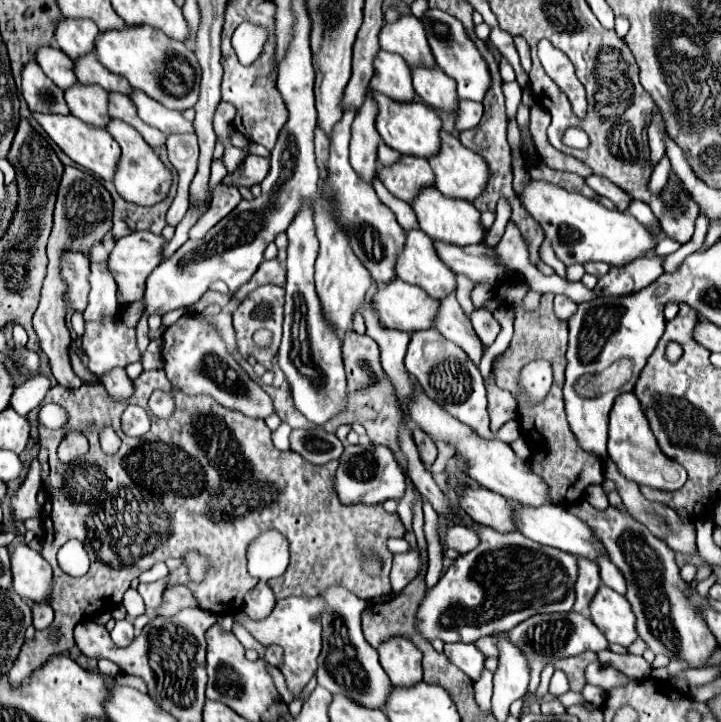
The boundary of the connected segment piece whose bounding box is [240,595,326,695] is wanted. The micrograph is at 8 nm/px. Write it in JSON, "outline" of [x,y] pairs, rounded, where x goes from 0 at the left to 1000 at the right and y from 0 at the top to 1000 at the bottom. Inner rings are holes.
{"outline":[[[438,824],[438,827],[397,827],[397,830],[386,830],[377,852],[372,852],[372,857],[363,857],[361,863],[347,860],[338,849],[333,849],[336,866],[350,877],[350,882],[355,888],[361,888],[363,893],[380,891],[394,899],[394,913],[386,927],[391,929],[391,935],[397,940],[397,952],[405,963],[413,963],[419,957],[419,952],[430,943],[436,929],[441,927],[438,913],[441,913],[444,896],[447,896],[444,852],[447,852],[449,841],[452,841],[452,832],[444,830],[444,824]]]}

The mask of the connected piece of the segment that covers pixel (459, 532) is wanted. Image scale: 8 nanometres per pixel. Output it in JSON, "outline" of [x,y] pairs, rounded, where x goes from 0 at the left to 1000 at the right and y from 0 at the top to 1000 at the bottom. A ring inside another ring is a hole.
{"outline":[[[627,727],[616,738],[616,752],[621,758],[632,760],[635,766],[644,766],[644,763],[655,763],[655,758],[660,758],[663,747],[655,733],[649,733],[644,727]]]}

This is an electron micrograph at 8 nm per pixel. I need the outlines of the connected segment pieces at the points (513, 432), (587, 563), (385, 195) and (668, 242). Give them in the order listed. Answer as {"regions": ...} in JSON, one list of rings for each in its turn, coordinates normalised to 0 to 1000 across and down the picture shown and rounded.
{"regions":[[[[596,453],[591,458],[574,458],[571,461],[560,503],[563,503],[563,514],[588,536],[588,542],[596,553],[602,553],[613,566],[619,566],[635,583],[657,591],[667,605],[691,608],[705,615],[723,605],[721,591],[714,582],[700,586],[700,604],[680,600],[674,539],[671,539],[671,528],[669,528],[669,519],[666,519],[663,508],[649,497],[646,486],[641,481],[635,481],[632,475],[621,472],[621,481],[619,481],[619,470],[602,453]]],[[[807,771],[802,774],[802,802],[799,802],[799,835],[796,835],[796,846],[807,846],[810,841],[816,841],[816,835],[821,832],[824,821],[832,813],[832,788],[824,777]]],[[[521,248],[521,253],[519,253],[519,265],[524,267],[527,278],[535,281],[535,284],[544,289],[544,295],[549,298],[549,303],[558,317],[560,317],[560,314],[571,314],[571,309],[577,309],[577,298],[571,298],[571,287],[569,287],[563,278],[544,273],[538,265],[533,265],[533,256],[530,256],[524,248]]],[[[921,328],[921,331],[915,331],[913,339],[910,339],[910,353],[926,353],[926,350],[935,350],[935,348],[940,348],[940,345],[943,345],[943,337],[938,337],[935,331]]]]}

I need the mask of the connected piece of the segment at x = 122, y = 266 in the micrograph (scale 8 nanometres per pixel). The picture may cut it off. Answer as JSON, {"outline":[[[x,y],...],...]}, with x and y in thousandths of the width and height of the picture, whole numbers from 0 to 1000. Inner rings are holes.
{"outline":[[[189,320],[161,334],[150,373],[164,395],[166,420],[183,420],[200,409],[200,373],[214,373],[222,364],[222,348],[230,334],[205,320]]]}

